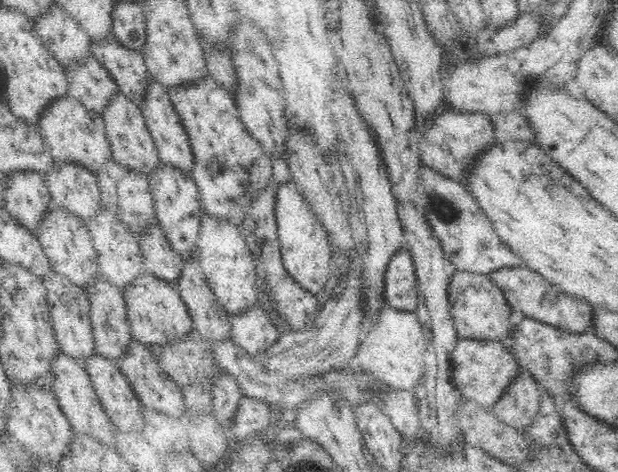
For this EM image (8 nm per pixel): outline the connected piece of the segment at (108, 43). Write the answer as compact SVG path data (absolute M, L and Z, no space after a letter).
M111 32L103 40L91 39L91 56L95 57L111 73L119 85L120 94L140 107L149 88L149 74L145 58L140 51L125 48Z

